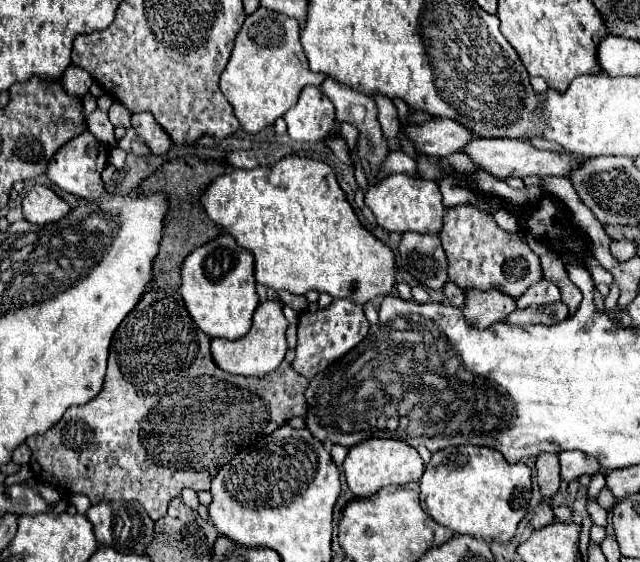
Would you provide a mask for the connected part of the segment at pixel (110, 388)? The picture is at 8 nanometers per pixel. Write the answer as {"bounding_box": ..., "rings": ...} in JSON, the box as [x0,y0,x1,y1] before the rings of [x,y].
{"bounding_box":[27,288,309,520],"rings":[[[157,288],[145,292],[113,336],[103,390],[85,406],[71,406],[45,434],[27,438],[35,478],[71,494],[81,492],[91,504],[139,500],[151,520],[159,520],[183,488],[209,490],[213,476],[239,450],[281,428],[285,420],[307,412],[303,390],[309,382],[303,378],[301,384],[301,376],[291,364],[283,362],[275,372],[261,378],[235,376],[215,364],[209,348],[211,338],[191,320],[179,290]]]}

